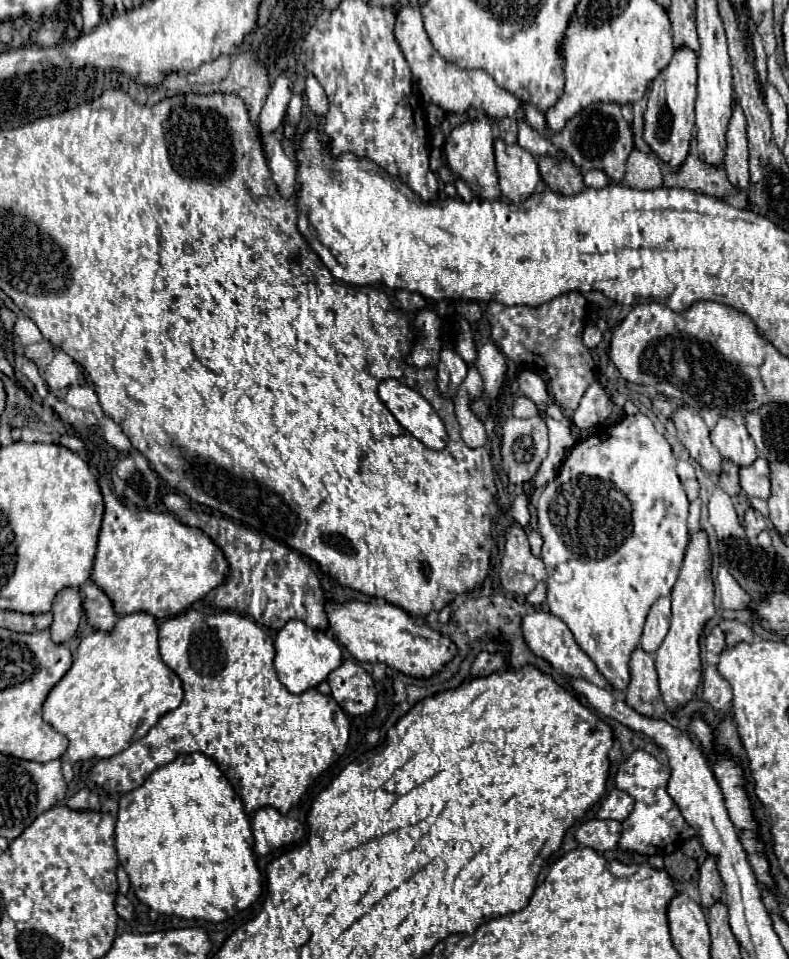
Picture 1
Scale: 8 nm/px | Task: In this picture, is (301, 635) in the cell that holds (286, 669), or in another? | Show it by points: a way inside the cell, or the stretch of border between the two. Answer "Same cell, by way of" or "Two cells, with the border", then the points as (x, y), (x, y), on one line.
Same cell, by way of (298, 637)

